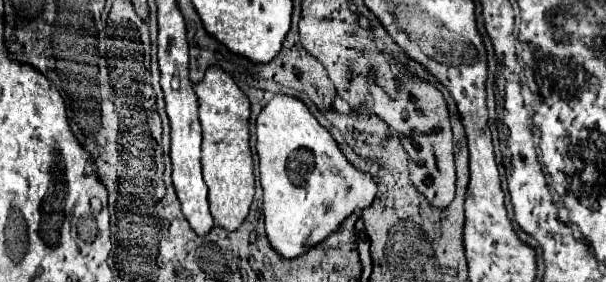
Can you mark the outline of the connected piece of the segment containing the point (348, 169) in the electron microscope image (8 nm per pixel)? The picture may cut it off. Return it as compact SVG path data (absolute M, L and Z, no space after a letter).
M275 95L257 117L257 153L259 153L259 171L261 171L261 187L263 187L263 213L265 213L265 229L269 243L275 247L281 257L291 259L305 253L311 245L323 241L323 237L331 235L345 217L349 217L357 209L367 209L375 199L377 185L371 173L359 171L355 165L339 149L335 137L319 125L319 121L311 115L309 107L291 95Z

